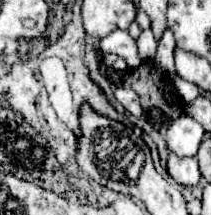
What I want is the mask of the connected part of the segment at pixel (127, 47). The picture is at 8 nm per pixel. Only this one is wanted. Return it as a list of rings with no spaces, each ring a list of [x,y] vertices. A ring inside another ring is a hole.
[[[115,29],[113,33],[109,33],[107,37],[103,37],[99,41],[99,49],[103,53],[115,53],[115,55],[125,57],[125,61],[129,63],[129,67],[139,67],[141,65],[141,59],[137,57],[135,39],[131,39],[127,31]]]

